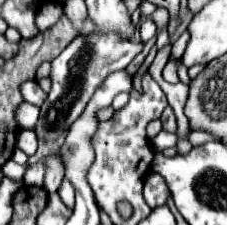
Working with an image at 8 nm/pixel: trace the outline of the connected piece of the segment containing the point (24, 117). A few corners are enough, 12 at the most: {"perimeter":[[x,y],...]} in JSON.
{"perimeter":[[21,103],[17,121],[23,129],[33,129],[39,107]]}

